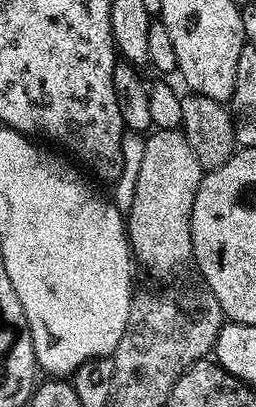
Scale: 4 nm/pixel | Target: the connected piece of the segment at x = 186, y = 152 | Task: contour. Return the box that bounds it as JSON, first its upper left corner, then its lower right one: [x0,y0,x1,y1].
[127,130,202,279]

